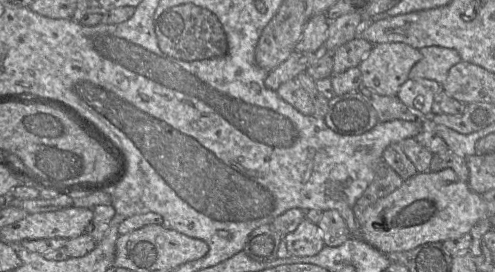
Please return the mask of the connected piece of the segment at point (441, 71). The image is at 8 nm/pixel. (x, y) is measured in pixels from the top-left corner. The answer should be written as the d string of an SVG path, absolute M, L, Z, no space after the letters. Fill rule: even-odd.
M429 46L419 49L422 59L410 70L409 79L434 80L441 85L445 82L449 70L461 61L455 49Z

